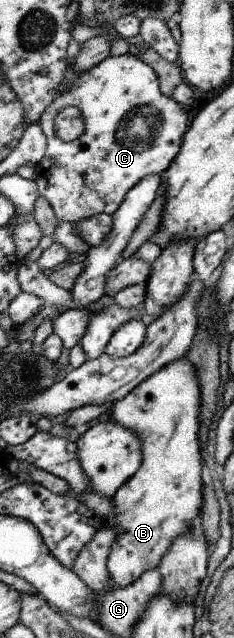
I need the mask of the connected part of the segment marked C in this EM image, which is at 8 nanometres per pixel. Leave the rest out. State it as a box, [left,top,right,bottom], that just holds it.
[34,52,190,224]

